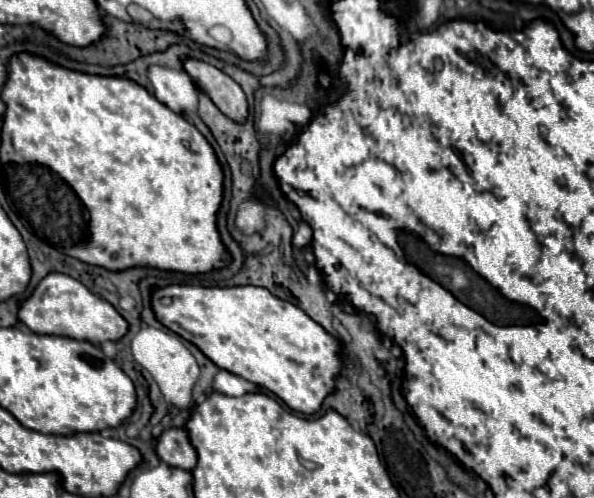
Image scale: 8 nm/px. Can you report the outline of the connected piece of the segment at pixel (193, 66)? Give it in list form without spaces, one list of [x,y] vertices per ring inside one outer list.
[[[186,59],[184,69],[200,87],[200,91],[204,91],[228,119],[236,123],[246,123],[248,101],[242,87],[234,79],[230,79],[226,73],[218,71],[216,67],[196,59]]]

